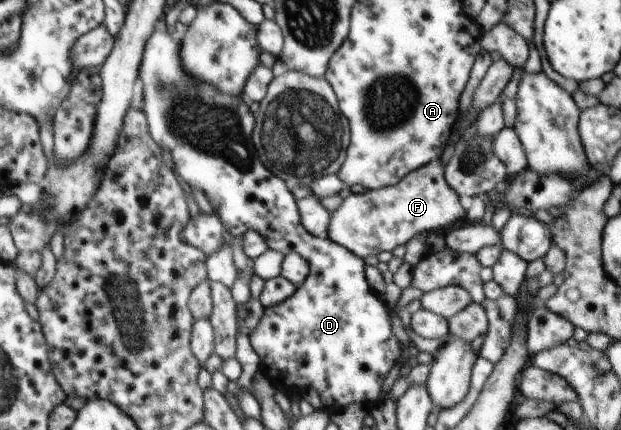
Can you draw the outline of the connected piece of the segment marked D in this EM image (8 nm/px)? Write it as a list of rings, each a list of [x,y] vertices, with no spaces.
[[[155,29],[153,30],[153,34],[147,38],[147,44],[145,44],[145,48],[143,48],[143,58],[141,58],[138,78],[143,82],[142,112],[145,114],[147,128],[149,128],[151,138],[155,140],[155,144],[161,148],[160,150],[166,149],[170,152],[178,175],[181,176],[191,188],[205,193],[209,203],[214,208],[214,212],[219,216],[221,224],[225,225],[227,232],[229,232],[231,236],[244,236],[249,230],[255,230],[255,232],[259,232],[261,237],[267,242],[268,249],[281,252],[281,254],[284,255],[297,253],[302,258],[305,258],[305,261],[309,264],[309,275],[305,278],[303,286],[296,288],[293,294],[291,294],[289,298],[285,298],[281,304],[263,308],[263,316],[261,316],[261,320],[259,320],[259,326],[251,332],[250,342],[254,352],[261,360],[261,374],[269,380],[269,384],[271,384],[273,388],[276,388],[278,392],[284,394],[295,393],[302,396],[310,389],[315,389],[319,394],[321,404],[323,404],[322,408],[329,414],[338,413],[345,408],[345,406],[349,406],[349,404],[361,404],[367,409],[372,405],[378,405],[383,398],[382,383],[385,382],[385,378],[387,378],[387,374],[391,372],[393,365],[403,360],[403,346],[401,346],[401,342],[397,340],[397,336],[393,334],[393,326],[391,326],[391,316],[388,306],[383,301],[382,296],[373,291],[371,286],[369,286],[369,282],[367,282],[364,260],[358,258],[353,252],[349,252],[347,248],[343,248],[343,246],[339,246],[339,244],[332,242],[328,237],[318,238],[305,231],[300,220],[297,201],[291,190],[287,189],[285,182],[269,172],[269,170],[263,166],[261,160],[259,160],[258,152],[252,140],[252,133],[255,124],[258,122],[258,119],[256,119],[257,117],[253,115],[249,106],[244,102],[241,96],[229,96],[229,94],[223,94],[223,92],[219,92],[217,88],[213,88],[211,84],[192,80],[191,76],[183,70],[183,64],[181,64],[181,56],[179,56],[181,43],[180,36],[176,36],[173,33],[171,34],[168,30],[159,31]]]

